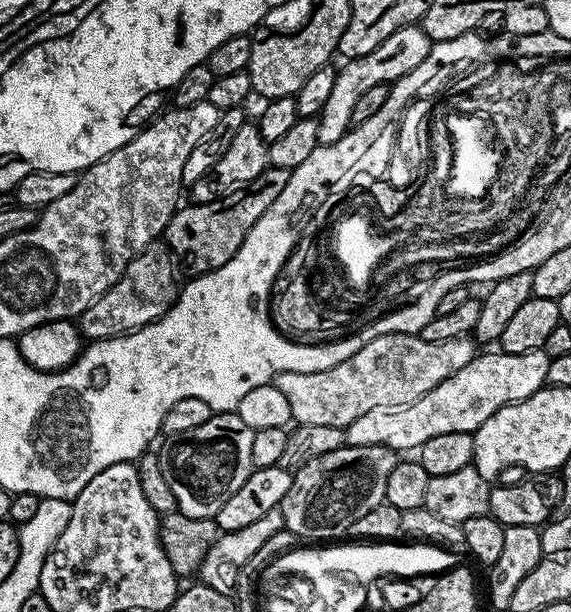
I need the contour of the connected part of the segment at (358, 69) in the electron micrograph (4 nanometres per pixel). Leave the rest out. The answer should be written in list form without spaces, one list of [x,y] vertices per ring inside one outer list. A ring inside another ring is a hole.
[[[418,23],[407,24],[401,30],[389,34],[389,38],[385,38],[385,42],[377,46],[377,50],[359,56],[356,60],[347,60],[344,68],[338,69],[337,83],[333,86],[333,91],[317,118],[320,145],[326,146],[337,142],[349,131],[352,127],[353,106],[357,106],[357,101],[360,100],[361,94],[365,94],[365,90],[378,84],[390,85],[405,74],[409,74],[409,70],[417,70],[417,66],[428,62],[432,43]]]

